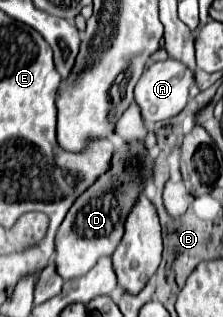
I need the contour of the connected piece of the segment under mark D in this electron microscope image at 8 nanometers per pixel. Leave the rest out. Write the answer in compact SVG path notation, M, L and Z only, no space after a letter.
M143 141L119 145L113 153L109 171L105 171L105 175L99 175L99 179L95 179L95 183L75 199L55 239L55 265L57 273L63 279L81 277L89 269L93 269L93 265L101 257L113 255L125 233L125 219L129 217L129 209L133 209L133 203L137 203L139 195L143 193L145 181L153 175L147 153L149 151Z

